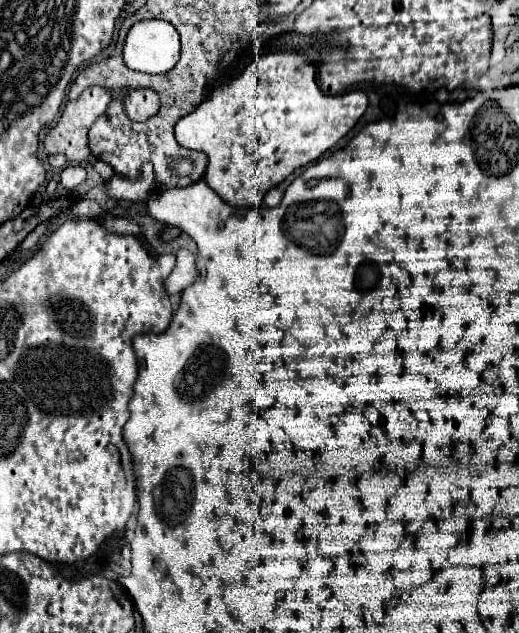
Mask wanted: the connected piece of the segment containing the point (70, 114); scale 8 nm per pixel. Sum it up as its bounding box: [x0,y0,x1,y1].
[45,86,113,163]

